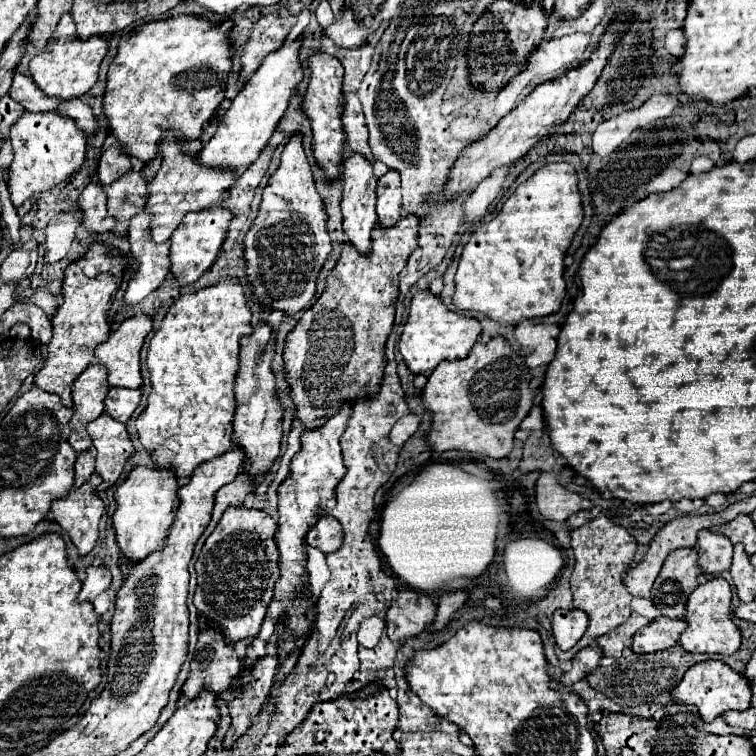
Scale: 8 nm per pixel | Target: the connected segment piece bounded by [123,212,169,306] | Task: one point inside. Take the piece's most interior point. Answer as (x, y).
(152, 260)

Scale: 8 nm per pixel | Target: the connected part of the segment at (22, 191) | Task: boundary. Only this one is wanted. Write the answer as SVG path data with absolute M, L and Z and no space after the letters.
M23 112L23 116L11 126L13 164L9 166L9 192L11 202L19 208L25 200L37 200L43 192L53 190L57 184L71 178L85 162L85 132L65 116L55 112Z

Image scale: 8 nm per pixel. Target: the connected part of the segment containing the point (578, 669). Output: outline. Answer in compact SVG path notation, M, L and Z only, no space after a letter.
M587 646L587 648L579 650L577 656L573 658L573 668L563 674L561 684L569 686L569 684L579 682L581 678L585 678L587 674L591 674L593 670L599 668L601 658L603 658L603 652L601 652L599 646Z

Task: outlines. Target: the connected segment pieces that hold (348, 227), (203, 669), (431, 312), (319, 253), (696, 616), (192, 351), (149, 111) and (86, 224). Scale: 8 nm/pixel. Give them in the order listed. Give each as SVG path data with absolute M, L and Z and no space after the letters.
M351 154L343 160L343 200L341 200L341 210L343 210L343 230L349 236L349 242L361 252L367 254L371 250L371 228L377 222L375 214L375 186L377 186L377 176L373 174L373 164L361 156L361 154Z
M203 628L197 638L197 648L191 660L191 672L183 684L183 694L195 698L199 690L223 692L239 674L241 662L223 632Z
M421 290L413 296L409 306L409 318L399 338L399 352L413 374L429 374L443 360L459 360L469 354L481 334L481 324L475 318L461 316L443 306L443 302L429 290Z
M295 132L283 148L281 164L263 190L259 214L245 234L247 280L265 310L283 310L295 314L307 308L315 294L317 274L331 252L331 240L325 228L327 214L315 188L311 166L305 158L303 138Z
M711 578L697 586L687 600L687 630L681 634L679 644L687 652L717 652L733 654L741 646L741 630L731 616L731 586L723 578Z
M223 276L217 284L181 296L167 312L161 328L149 340L147 368L151 372L151 394L145 410L137 418L137 432L141 444L153 454L155 464L173 468L179 486L183 486L197 464L221 456L231 448L235 392L233 382L239 368L239 340L251 334L251 308L247 306L245 288L233 276Z
M173 16L159 22L145 22L119 38L117 56L107 72L107 88L103 96L103 114L109 120L109 132L121 142L125 154L149 162L157 154L157 146L171 130L185 140L197 140L203 124L215 116L223 100L223 82L231 70L231 44L227 34L221 34L207 18Z
M89 184L79 196L79 210L81 210L81 228L91 232L109 232L113 228L113 218L107 216L105 210L107 196L101 184Z

